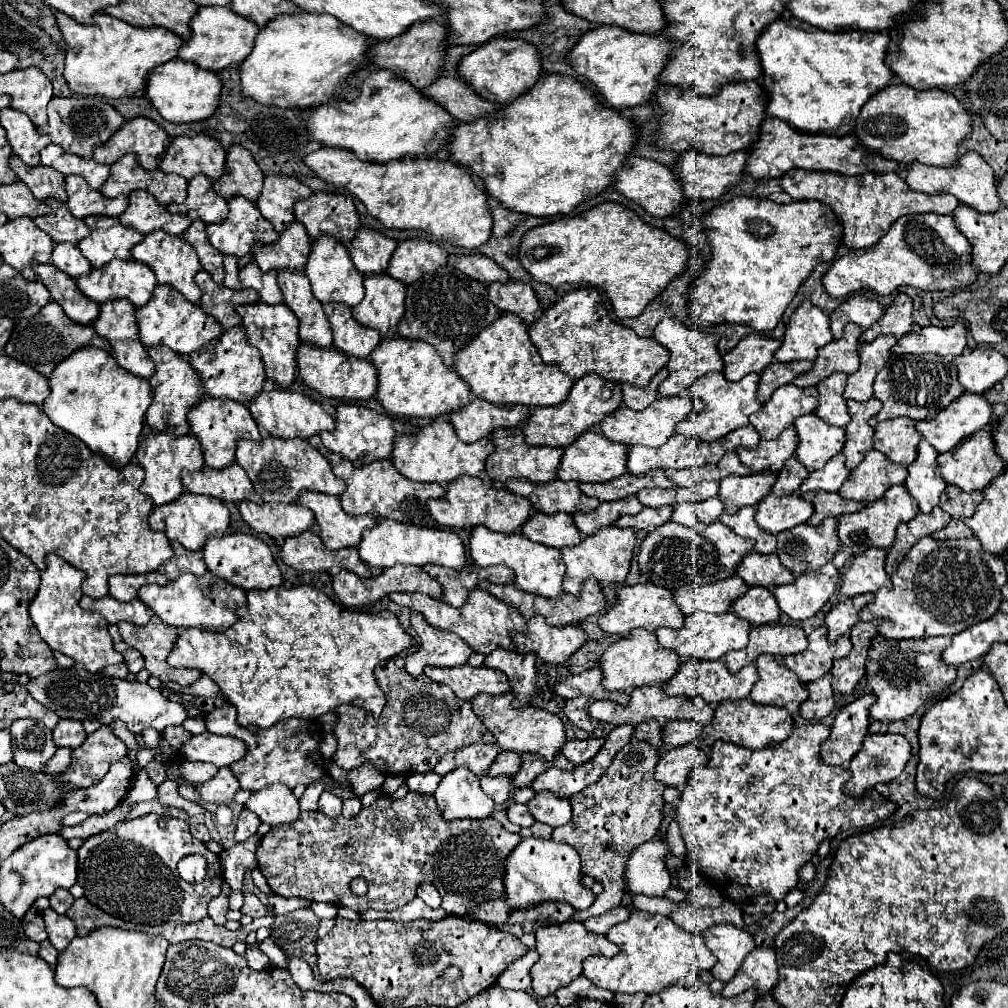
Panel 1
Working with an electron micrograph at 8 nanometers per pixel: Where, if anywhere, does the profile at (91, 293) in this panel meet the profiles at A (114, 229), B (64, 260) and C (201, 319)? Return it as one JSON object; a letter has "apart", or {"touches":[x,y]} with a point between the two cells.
{"A":{"touches":[111,260]},"B":{"touches":[83,275]},"C":{"touches":[150,299]}}

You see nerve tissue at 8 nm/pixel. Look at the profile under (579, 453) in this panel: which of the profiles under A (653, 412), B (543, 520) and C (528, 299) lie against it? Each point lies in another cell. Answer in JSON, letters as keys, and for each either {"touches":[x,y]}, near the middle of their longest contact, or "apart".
{"A":{"touches":[611,439]},"B":"apart","C":"apart"}

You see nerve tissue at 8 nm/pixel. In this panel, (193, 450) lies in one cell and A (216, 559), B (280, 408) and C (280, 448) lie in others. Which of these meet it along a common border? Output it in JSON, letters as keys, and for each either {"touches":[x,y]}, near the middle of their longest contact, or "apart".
{"A":"apart","B":"apart","C":"apart"}

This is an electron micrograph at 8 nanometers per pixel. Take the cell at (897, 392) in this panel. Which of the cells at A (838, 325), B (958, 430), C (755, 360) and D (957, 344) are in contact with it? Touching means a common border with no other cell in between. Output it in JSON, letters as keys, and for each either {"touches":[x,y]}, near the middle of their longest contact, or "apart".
{"A":"apart","B":{"touches":[942,409]},"C":"apart","D":{"touches":[922,353]}}

